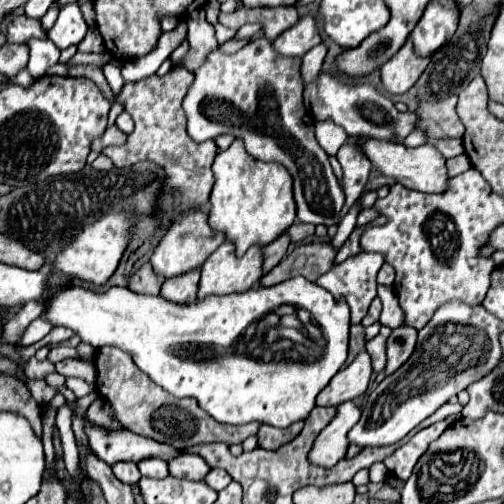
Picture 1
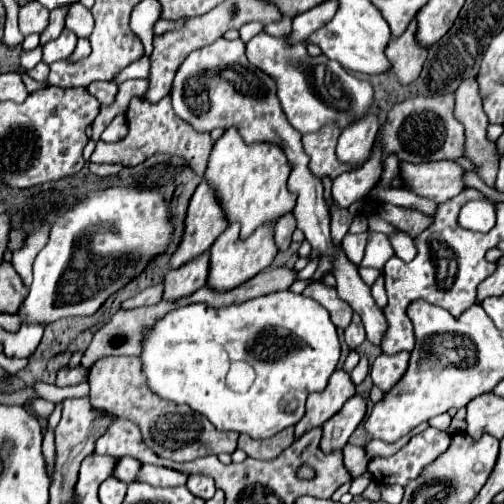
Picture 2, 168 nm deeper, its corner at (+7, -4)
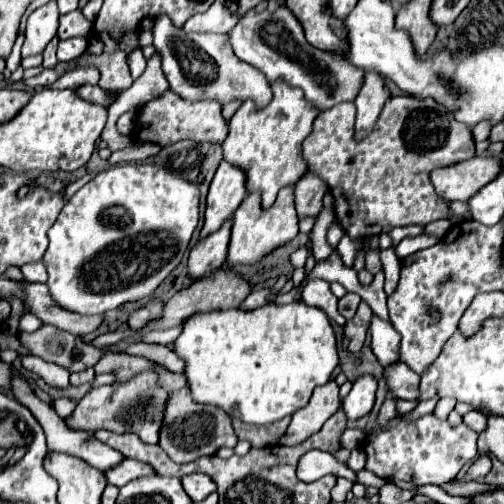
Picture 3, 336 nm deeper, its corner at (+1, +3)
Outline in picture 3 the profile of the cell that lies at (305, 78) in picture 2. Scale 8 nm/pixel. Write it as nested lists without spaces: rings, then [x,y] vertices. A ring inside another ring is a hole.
[[[280,6],[276,12],[268,12],[268,10],[246,12],[238,20],[238,24],[230,30],[228,44],[230,48],[234,48],[234,54],[242,62],[258,68],[268,80],[282,78],[290,86],[302,88],[306,100],[312,102],[318,110],[328,110],[338,102],[354,100],[362,86],[364,70],[354,68],[348,60],[336,54],[306,44],[302,26],[284,6]]]

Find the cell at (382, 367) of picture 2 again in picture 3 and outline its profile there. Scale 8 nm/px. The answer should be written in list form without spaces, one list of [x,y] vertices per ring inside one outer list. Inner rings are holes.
[[[396,362],[394,366],[384,370],[388,388],[402,400],[418,400],[418,386],[420,386],[420,376],[412,372],[406,364]]]

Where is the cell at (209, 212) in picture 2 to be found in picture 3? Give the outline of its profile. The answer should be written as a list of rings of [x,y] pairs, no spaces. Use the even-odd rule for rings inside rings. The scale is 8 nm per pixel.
[[[222,160],[208,190],[202,238],[206,234],[216,232],[236,212],[236,208],[244,198],[246,198],[246,176],[242,176],[240,168],[234,168],[234,164],[226,164],[226,160]]]

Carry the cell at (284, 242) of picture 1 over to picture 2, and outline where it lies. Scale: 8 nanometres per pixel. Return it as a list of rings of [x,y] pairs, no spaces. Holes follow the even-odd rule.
[[[286,213],[286,215],[282,215],[276,221],[276,225],[274,225],[274,241],[276,241],[278,251],[286,251],[288,249],[294,229],[296,229],[296,221],[294,221],[292,213]]]

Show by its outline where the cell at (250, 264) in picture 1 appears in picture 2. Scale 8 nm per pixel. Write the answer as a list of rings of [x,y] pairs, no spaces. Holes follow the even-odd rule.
[[[232,223],[210,247],[210,271],[208,271],[208,287],[214,291],[232,291],[232,287],[240,287],[240,283],[246,283],[260,271],[264,271],[274,255],[276,255],[276,245],[272,239],[272,227],[274,225],[264,225],[258,227],[248,239],[240,239],[240,225]]]

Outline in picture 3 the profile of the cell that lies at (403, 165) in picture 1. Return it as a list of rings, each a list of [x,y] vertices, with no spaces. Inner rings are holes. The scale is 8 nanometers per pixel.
[[[496,156],[470,158],[466,162],[438,168],[432,172],[436,192],[446,200],[470,200],[480,188],[492,182],[502,172],[502,160]]]

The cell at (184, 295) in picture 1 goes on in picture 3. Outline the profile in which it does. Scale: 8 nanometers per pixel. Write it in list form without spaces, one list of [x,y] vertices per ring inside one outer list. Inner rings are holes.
[[[232,218],[224,222],[218,232],[208,234],[190,250],[190,258],[188,258],[190,276],[204,276],[216,272],[224,264],[228,254],[230,228],[232,228]]]

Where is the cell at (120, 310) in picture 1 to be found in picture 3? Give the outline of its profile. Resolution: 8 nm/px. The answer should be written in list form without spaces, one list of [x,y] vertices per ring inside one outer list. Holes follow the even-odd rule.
[[[292,302],[292,304],[286,304],[286,306],[276,306],[276,304],[266,304],[262,308],[256,308],[252,312],[242,312],[238,308],[232,308],[232,310],[212,310],[212,312],[200,312],[200,314],[194,314],[190,316],[186,322],[184,322],[184,330],[182,334],[178,336],[178,340],[174,342],[176,346],[176,354],[180,358],[184,358],[186,362],[186,368],[184,368],[184,376],[188,378],[188,384],[190,384],[190,390],[192,390],[192,398],[196,402],[202,402],[202,404],[214,404],[218,408],[222,408],[224,412],[240,418],[242,422],[248,422],[248,424],[270,424],[270,422],[276,422],[284,416],[290,416],[294,414],[296,410],[304,408],[314,392],[316,386],[324,386],[332,374],[332,370],[338,366],[338,352],[336,352],[336,336],[334,336],[334,330],[326,318],[326,314],[320,310],[320,308],[312,308],[312,306],[306,306],[304,302]]]

